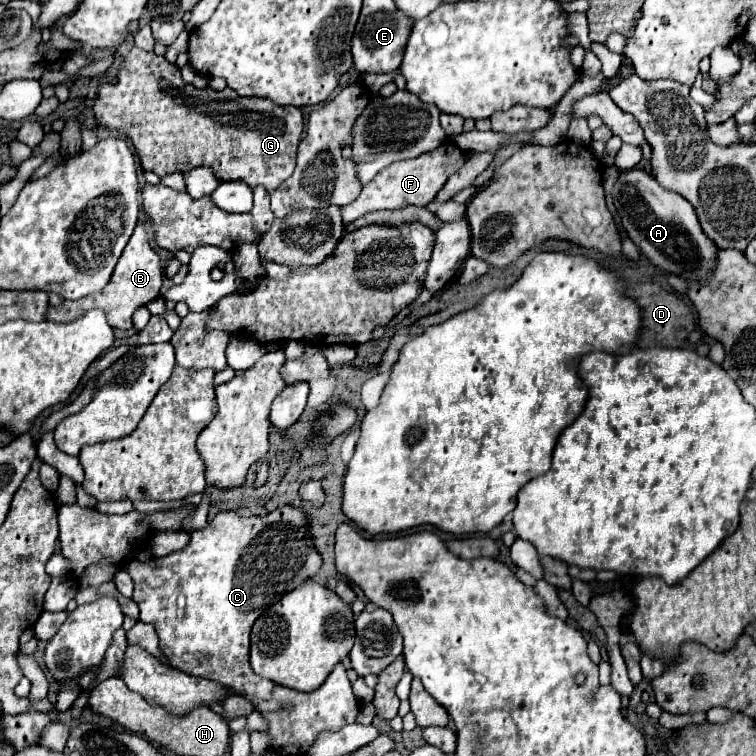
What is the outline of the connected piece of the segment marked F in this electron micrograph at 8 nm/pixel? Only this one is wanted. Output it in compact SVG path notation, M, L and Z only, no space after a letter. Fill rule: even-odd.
M447 142L423 156L417 156L415 160L389 164L387 168L383 168L383 172L379 172L379 176L375 176L375 180L371 180L371 184L363 186L355 202L341 208L343 224L346 226L355 218L373 210L397 210L405 206L425 206L443 188L447 178L463 166L465 160L467 160L467 154L461 148L457 148L453 142Z

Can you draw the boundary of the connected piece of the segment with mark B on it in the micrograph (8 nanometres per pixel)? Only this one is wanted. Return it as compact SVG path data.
M141 224L131 234L131 240L127 242L127 246L125 246L125 250L121 254L121 258L119 258L119 262L115 266L115 272L113 272L109 284L101 292L97 292L93 296L85 296L81 300L65 300L59 306L51 306L49 312L47 312L47 320L53 320L53 322L71 322L71 320L83 316L83 312L99 308L99 310L105 312L107 322L113 328L129 330L129 328L133 328L133 322L131 322L133 312L137 308L145 306L147 302L155 300L159 296L161 284L163 284L163 266L161 266L161 260L159 260L157 252L149 244L149 236L145 232L145 224Z

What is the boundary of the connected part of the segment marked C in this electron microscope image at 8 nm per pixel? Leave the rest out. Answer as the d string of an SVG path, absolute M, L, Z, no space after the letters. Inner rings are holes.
M281 506L267 516L251 518L243 518L235 512L221 512L203 530L193 530L191 542L183 550L163 558L151 558L149 562L131 560L127 564L127 572L135 584L133 600L141 610L139 620L155 628L167 664L193 676L211 678L237 694L243 692L255 698L271 696L275 684L257 676L249 666L251 626L261 612L317 574L319 568L321 556L309 536L307 516L303 510L291 506Z

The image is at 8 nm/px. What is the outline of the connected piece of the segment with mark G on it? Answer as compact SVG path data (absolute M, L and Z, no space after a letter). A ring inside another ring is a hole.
M133 48L123 60L117 82L101 84L95 100L97 126L115 130L133 140L133 146L141 158L145 172L165 176L171 172L189 172L197 166L215 170L215 176L223 182L243 180L251 188L263 186L269 194L279 188L295 170L297 146L303 134L303 116L295 106L277 106L267 98L243 98L231 88L215 92L211 88L197 90L191 84L183 84L181 70L171 66L163 56Z

